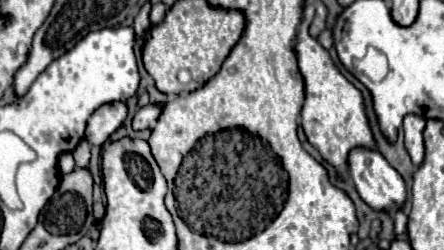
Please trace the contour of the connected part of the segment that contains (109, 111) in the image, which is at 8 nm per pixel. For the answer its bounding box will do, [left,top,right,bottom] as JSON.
[86,101,126,145]

